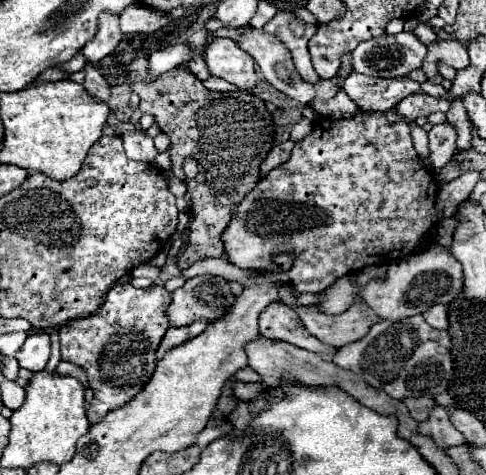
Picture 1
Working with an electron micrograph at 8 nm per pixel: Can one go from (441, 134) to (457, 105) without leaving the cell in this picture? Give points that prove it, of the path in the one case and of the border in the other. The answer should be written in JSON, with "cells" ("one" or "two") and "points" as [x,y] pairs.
{"cells":"two","points":[[446,122],[450,123],[450,125],[452,125],[455,131],[457,132],[456,146],[459,151]]}

